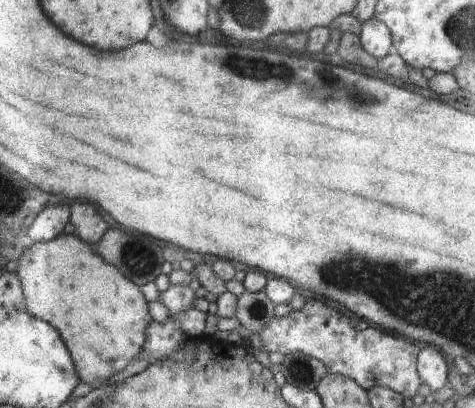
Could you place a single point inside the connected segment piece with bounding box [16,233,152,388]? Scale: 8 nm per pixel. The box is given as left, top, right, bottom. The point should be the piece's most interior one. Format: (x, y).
(104, 317)

